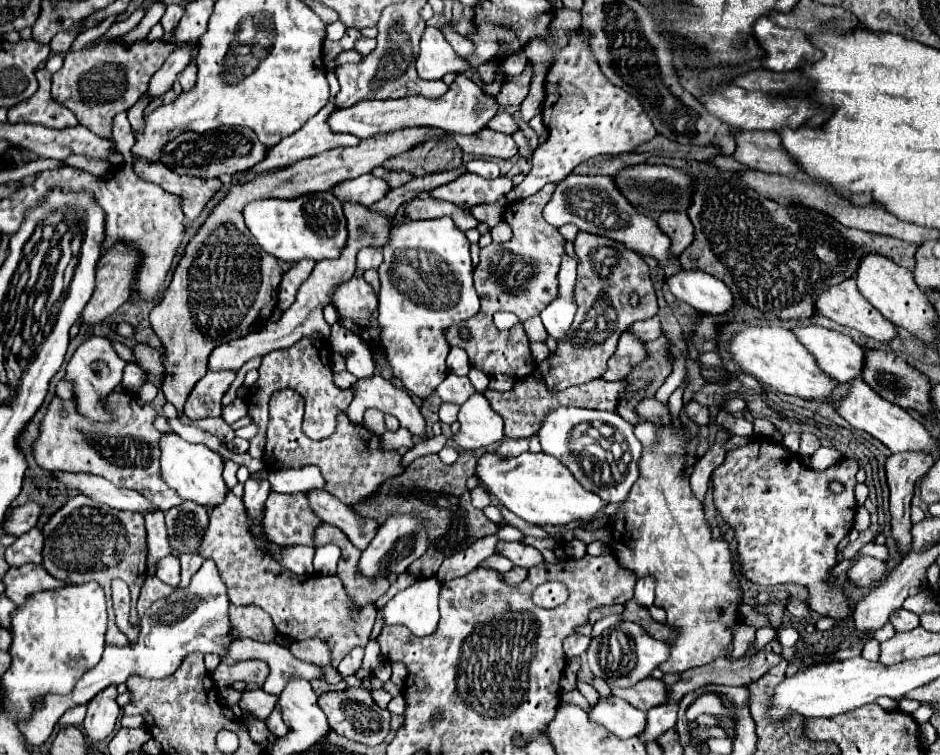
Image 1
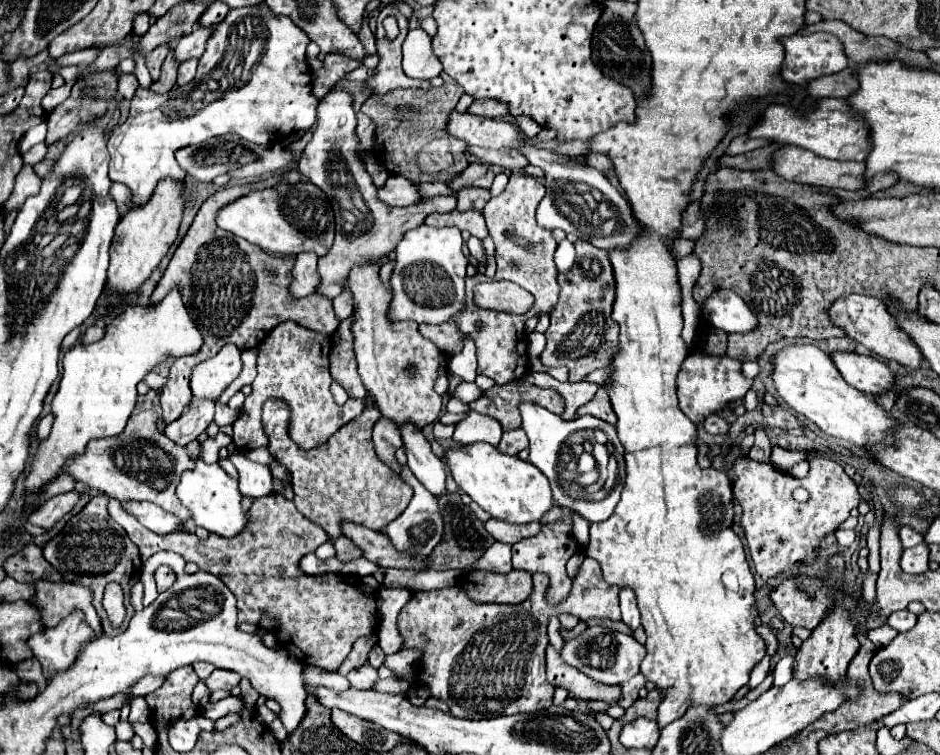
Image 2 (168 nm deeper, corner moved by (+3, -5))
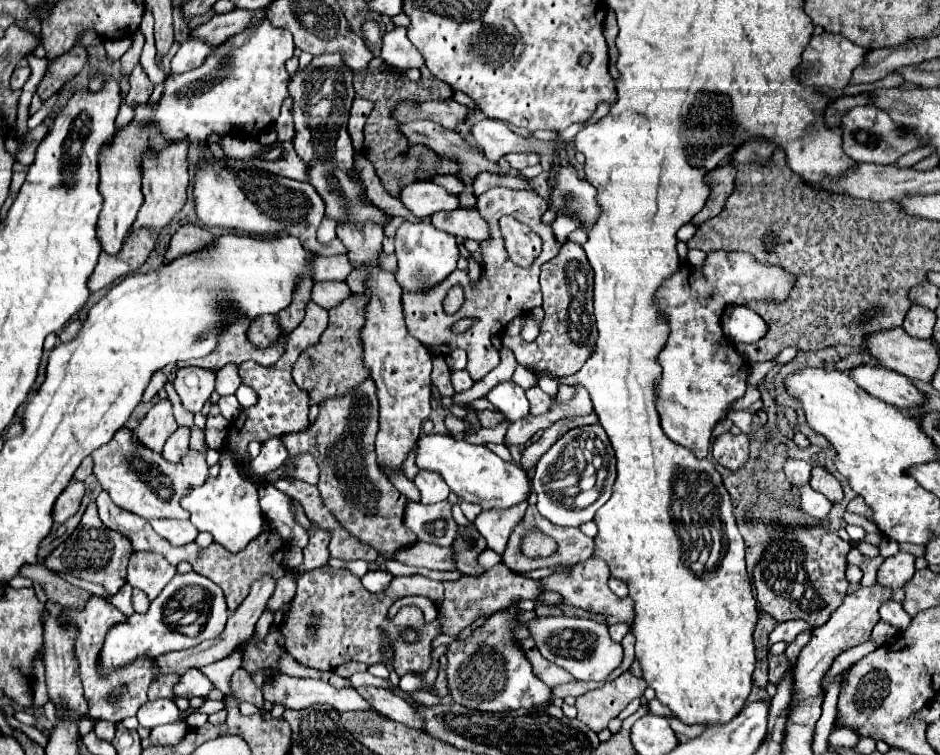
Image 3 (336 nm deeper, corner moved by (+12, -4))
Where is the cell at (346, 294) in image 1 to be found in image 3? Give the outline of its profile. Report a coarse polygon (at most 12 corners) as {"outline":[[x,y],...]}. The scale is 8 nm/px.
{"outline":[[338,224],[368,268],[362,362],[376,384],[380,466],[400,468],[430,416],[428,348],[380,266],[382,226]]}

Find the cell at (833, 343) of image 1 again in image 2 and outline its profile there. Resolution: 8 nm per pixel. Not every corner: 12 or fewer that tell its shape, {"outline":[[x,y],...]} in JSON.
{"outline":[[833,353],[843,379],[869,395],[895,387],[893,371],[871,355]]}

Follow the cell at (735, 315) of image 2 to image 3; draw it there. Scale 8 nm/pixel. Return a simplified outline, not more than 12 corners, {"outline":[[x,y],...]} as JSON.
{"outline":[[726,306],[724,336],[750,344],[766,334],[766,322],[746,306]]}

